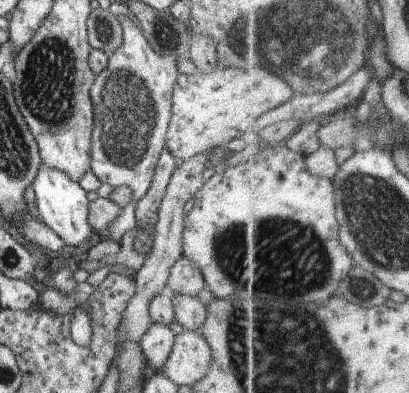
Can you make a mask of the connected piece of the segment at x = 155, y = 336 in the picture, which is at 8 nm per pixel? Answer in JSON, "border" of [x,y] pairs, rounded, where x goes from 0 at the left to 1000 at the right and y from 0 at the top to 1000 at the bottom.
{"border":[[[367,822],[362,840],[342,863],[340,883],[352,916],[377,949],[391,949],[396,931],[406,926],[406,911],[421,885],[423,852],[401,824]]]}

